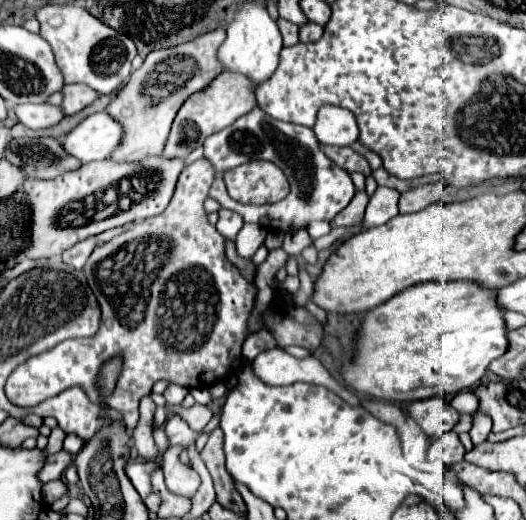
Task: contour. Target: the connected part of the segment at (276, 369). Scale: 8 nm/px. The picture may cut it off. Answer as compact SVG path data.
M272 348L272 350L258 354L252 360L252 366L256 370L256 376L270 386L288 386L288 384L296 384L296 382L312 382L312 384L326 386L332 392L338 392L350 404L360 404L360 398L354 392L350 392L346 386L336 382L314 356L298 360L282 348Z

